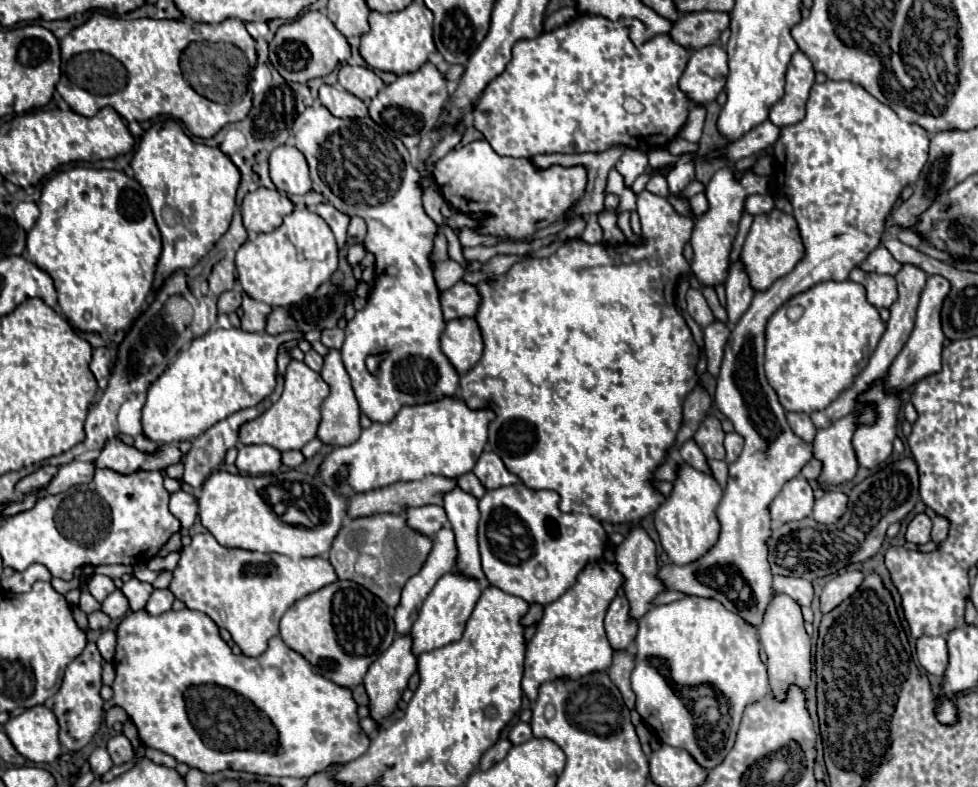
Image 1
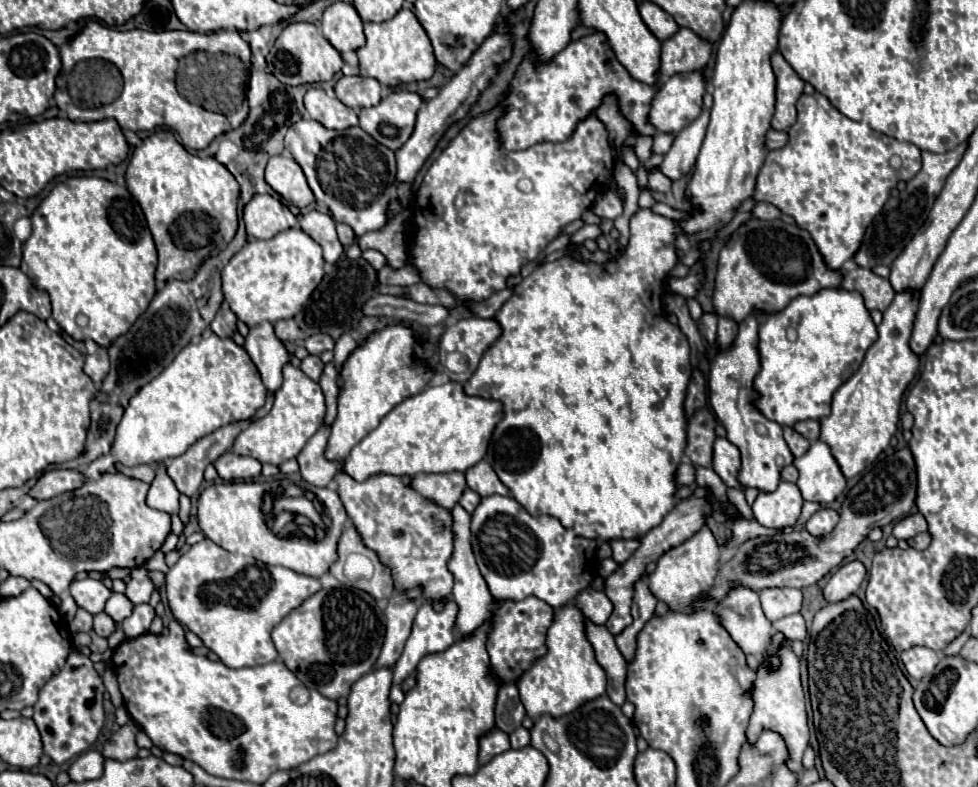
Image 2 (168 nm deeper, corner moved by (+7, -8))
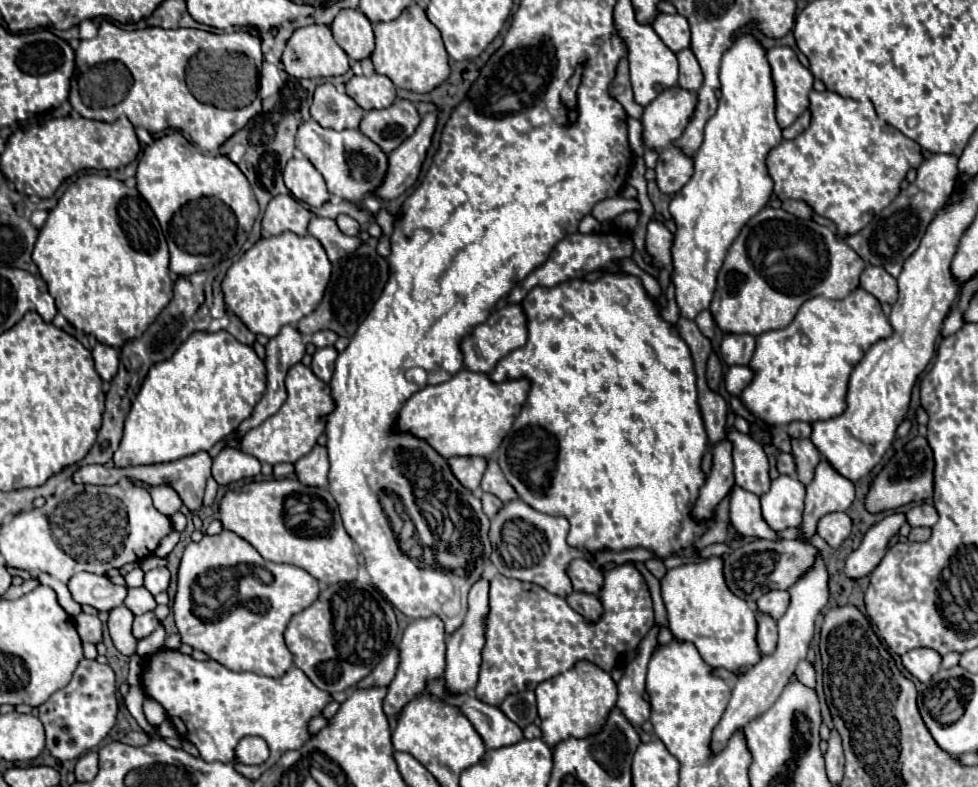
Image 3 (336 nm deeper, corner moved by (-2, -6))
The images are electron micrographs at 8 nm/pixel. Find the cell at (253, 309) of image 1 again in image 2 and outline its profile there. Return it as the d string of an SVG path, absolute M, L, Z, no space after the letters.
M263 321L249 329L245 337L245 351L257 365L267 391L277 391L281 385L281 369L285 363L289 363L289 353L275 337L273 325L269 321Z

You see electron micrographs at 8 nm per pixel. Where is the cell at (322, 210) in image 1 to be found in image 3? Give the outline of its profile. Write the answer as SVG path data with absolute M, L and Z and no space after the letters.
M314 215L310 219L308 233L322 243L322 247L326 249L328 259L332 263L350 255L352 251L356 251L360 247L360 237L342 235L342 231L336 227L336 223L332 219L324 219L324 217Z

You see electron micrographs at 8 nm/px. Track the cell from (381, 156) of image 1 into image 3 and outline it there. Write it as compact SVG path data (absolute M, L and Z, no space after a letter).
M310 119L298 127L296 147L322 173L328 191L346 201L358 201L362 197L372 195L386 175L388 155L358 129L344 129L344 131L324 129L314 119Z

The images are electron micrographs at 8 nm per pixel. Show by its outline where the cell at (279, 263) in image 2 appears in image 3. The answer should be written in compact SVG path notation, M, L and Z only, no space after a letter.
M290 231L276 237L262 237L226 271L226 277L222 281L224 303L252 333L274 337L280 333L284 325L296 325L302 317L314 311L314 307L318 307L318 303L322 301L324 289L330 281L330 271L332 267L326 257L326 251L316 237L312 235L298 237Z

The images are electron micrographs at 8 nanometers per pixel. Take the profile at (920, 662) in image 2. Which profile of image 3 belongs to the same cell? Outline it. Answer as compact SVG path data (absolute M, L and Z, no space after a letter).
M924 647L912 649L906 655L902 655L902 665L910 671L910 675L920 679L922 683L926 683L940 669L940 661L942 657L934 649Z

